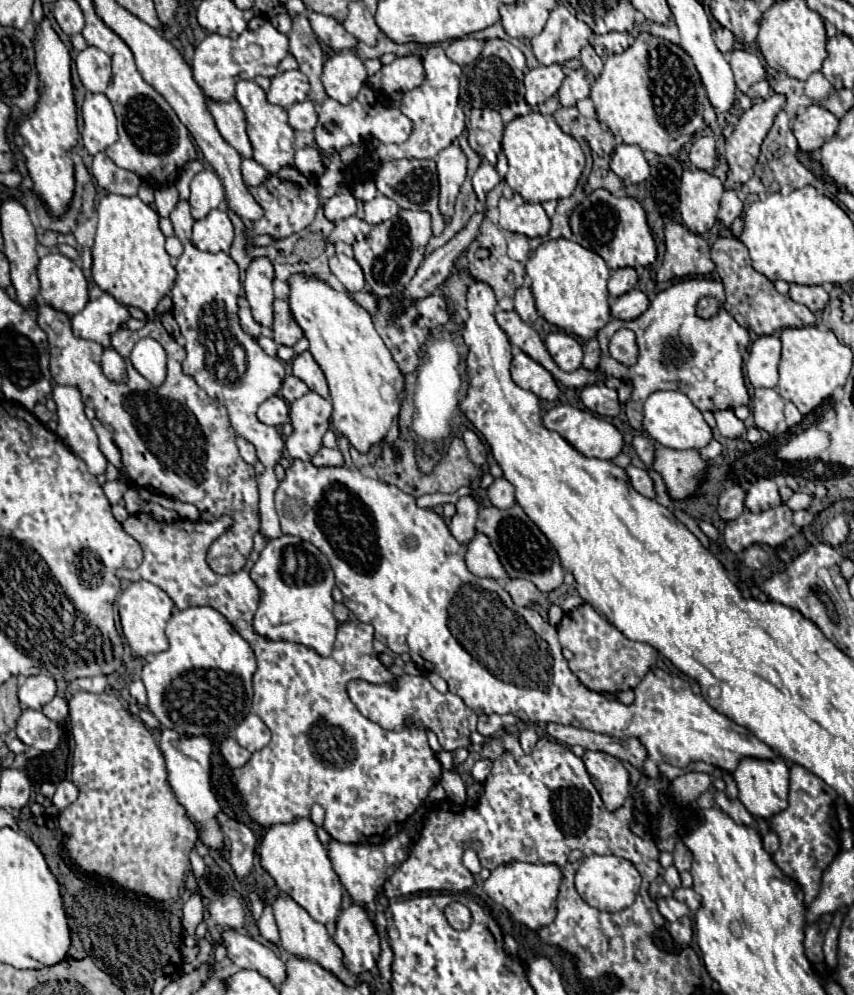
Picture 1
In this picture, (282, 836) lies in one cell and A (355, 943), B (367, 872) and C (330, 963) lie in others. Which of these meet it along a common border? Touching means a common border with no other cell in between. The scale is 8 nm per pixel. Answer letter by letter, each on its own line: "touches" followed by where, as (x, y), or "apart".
A: touches (337, 916)
B: touches (333, 869)
C: touches (303, 908)

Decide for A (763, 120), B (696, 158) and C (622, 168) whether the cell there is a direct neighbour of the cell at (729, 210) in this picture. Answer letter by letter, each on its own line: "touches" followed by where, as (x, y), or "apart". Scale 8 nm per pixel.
A: touches (732, 189)
B: apart
C: apart

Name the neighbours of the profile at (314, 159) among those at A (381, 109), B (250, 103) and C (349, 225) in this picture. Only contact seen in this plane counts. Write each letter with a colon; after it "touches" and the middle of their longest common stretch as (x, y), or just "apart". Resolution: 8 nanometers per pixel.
A: touches (320, 152)
B: touches (293, 157)
C: apart

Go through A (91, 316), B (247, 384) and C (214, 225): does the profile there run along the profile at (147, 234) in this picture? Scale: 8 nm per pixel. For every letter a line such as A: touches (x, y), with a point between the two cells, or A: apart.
A: touches (116, 299)
B: touches (176, 275)
C: apart

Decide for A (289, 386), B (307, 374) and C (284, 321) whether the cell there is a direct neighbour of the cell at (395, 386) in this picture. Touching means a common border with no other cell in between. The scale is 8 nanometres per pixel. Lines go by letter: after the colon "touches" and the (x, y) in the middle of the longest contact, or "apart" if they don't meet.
A: apart
B: touches (321, 370)
C: touches (294, 318)

